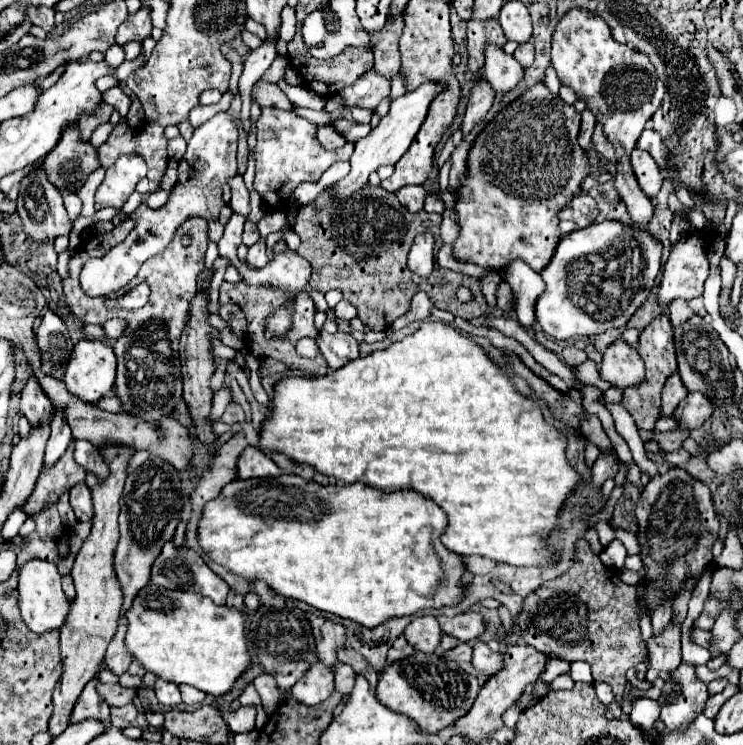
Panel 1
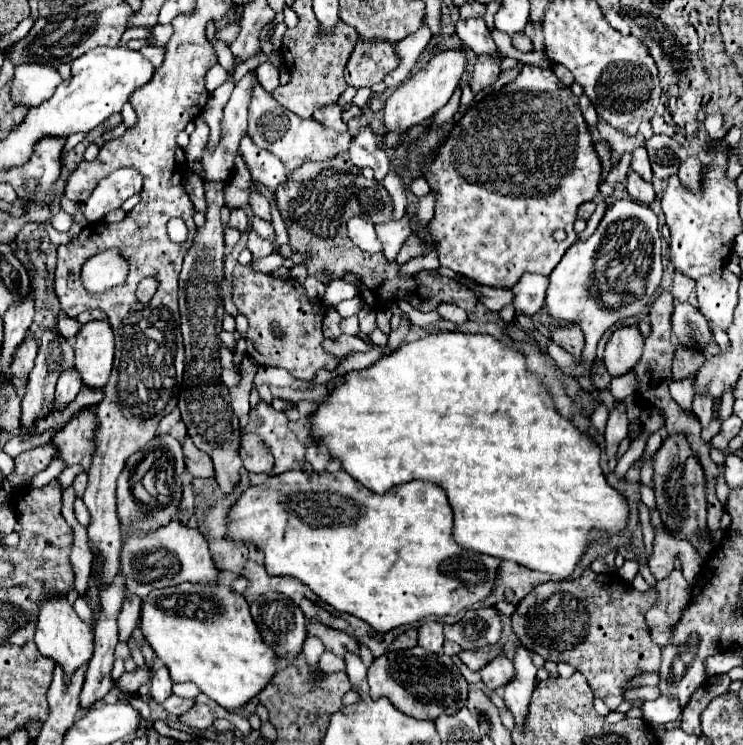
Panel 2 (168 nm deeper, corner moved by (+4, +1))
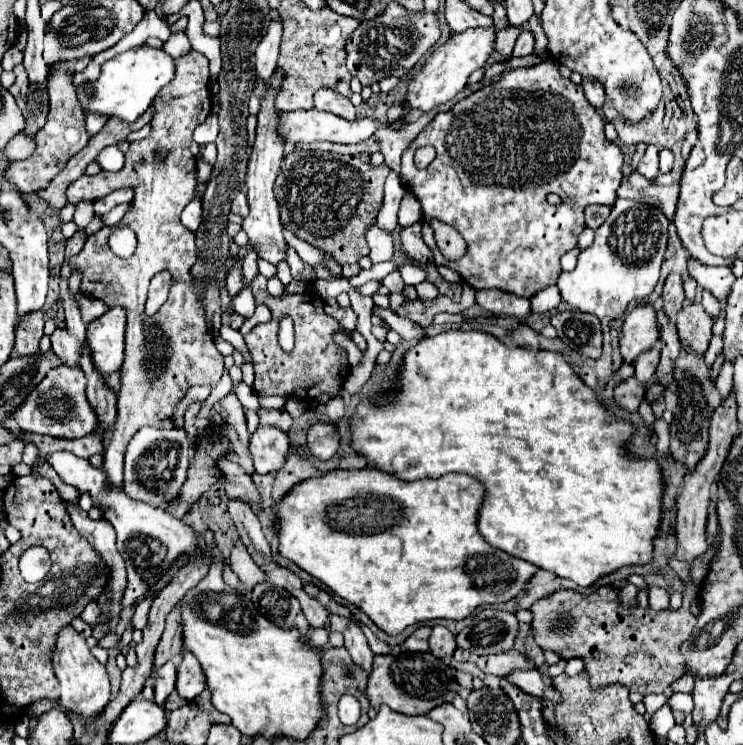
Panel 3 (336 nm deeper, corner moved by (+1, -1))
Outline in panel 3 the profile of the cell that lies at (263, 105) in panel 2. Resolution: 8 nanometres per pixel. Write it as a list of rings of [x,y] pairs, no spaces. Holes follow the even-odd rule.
[[[295,110],[281,116],[281,134],[287,142],[337,142],[357,144],[373,136],[383,124],[375,118],[357,118],[353,122],[321,110]]]

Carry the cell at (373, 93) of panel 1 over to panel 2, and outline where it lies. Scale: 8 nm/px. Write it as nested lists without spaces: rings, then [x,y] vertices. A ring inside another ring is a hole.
[[[358,38],[358,44],[348,60],[344,80],[348,86],[364,88],[374,86],[384,80],[384,76],[398,66],[394,54],[394,44],[388,42],[370,42]]]

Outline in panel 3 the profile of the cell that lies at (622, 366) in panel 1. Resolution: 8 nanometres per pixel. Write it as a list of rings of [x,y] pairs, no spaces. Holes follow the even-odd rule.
[[[637,304],[623,320],[619,332],[619,350],[625,362],[635,362],[643,350],[649,350],[659,340],[657,312],[653,304]]]

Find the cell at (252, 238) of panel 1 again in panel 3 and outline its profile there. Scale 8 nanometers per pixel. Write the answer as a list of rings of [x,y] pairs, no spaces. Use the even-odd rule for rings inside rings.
[[[241,190],[241,192],[239,192],[235,198],[233,198],[231,212],[241,214],[243,218],[245,218],[245,214],[249,214],[249,206],[247,206],[247,194],[245,194],[245,190]]]

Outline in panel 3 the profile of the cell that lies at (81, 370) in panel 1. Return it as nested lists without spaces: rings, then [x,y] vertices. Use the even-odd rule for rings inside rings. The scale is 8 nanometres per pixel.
[[[109,308],[87,326],[87,342],[99,374],[109,376],[121,368],[125,356],[125,308]]]

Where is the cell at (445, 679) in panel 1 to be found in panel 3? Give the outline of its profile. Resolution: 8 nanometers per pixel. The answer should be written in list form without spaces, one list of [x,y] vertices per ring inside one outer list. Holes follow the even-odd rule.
[[[401,652],[401,654],[387,654],[373,658],[373,670],[367,682],[367,700],[369,704],[379,710],[381,704],[391,706],[395,712],[401,714],[429,714],[435,706],[453,702],[457,694],[457,680],[455,672],[445,666],[439,658],[431,652]]]

